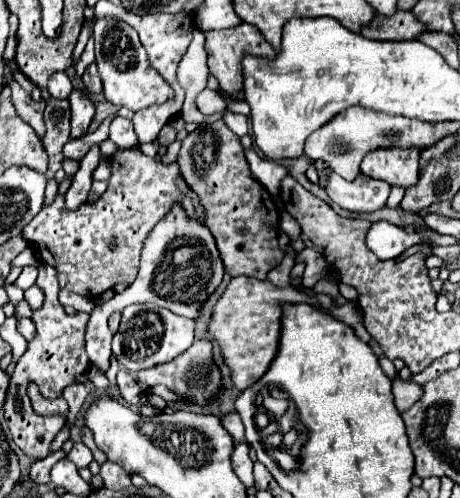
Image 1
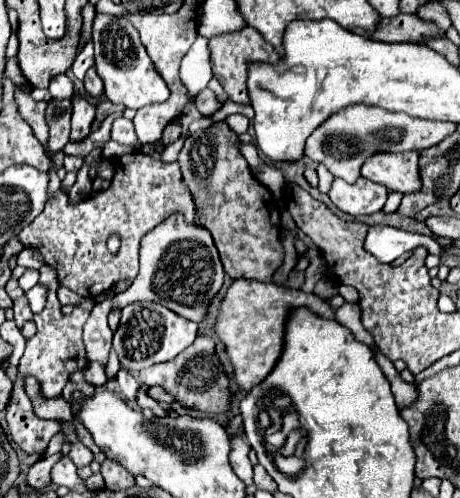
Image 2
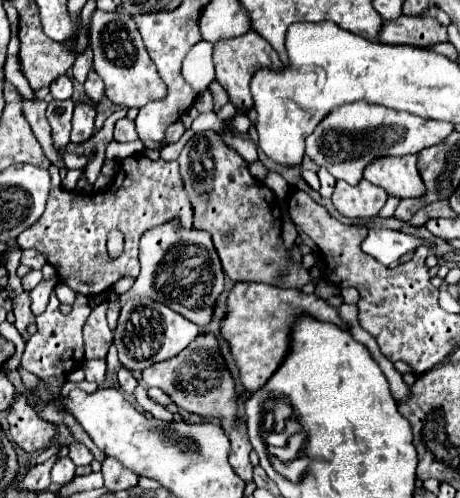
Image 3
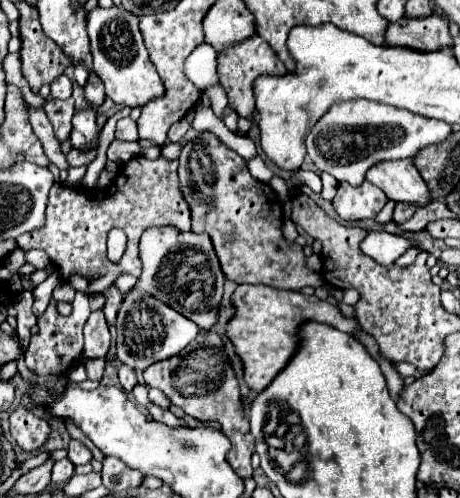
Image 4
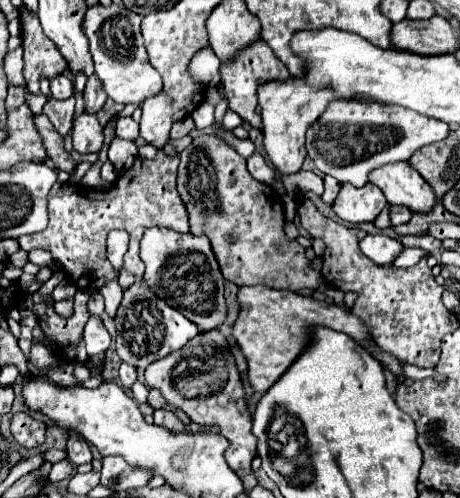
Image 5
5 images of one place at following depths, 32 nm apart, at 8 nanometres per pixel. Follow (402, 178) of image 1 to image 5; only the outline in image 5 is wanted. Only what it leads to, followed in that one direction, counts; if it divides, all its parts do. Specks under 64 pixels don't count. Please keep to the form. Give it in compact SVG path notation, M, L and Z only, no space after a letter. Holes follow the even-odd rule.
M404 162L384 164L368 174L368 180L376 184L390 204L408 206L412 212L428 212L436 204L436 196L432 188L424 182L424 178Z

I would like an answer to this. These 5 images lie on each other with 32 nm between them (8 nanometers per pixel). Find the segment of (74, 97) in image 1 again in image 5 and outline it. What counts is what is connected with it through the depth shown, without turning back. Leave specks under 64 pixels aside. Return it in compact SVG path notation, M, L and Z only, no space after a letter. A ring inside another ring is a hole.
M82 112L80 116L74 118L72 142L74 142L74 150L78 150L80 154L100 150L100 146L102 146L102 126L98 124L94 114Z

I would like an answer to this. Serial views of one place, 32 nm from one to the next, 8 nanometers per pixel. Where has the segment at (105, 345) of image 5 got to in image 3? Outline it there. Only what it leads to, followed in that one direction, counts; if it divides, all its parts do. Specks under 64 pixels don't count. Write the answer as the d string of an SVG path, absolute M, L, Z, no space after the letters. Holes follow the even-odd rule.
M108 300L98 304L86 320L86 328L84 328L86 358L106 360L108 348L112 344L112 330L106 324L106 310L108 310Z

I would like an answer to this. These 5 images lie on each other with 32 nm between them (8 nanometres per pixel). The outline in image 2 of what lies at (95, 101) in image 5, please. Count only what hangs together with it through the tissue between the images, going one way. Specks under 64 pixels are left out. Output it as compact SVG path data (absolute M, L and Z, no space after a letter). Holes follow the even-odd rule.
M94 66L86 72L84 86L86 86L86 92L88 92L90 96L100 96L100 94L102 94L102 88L104 88L104 86L102 86L102 80L100 80L100 76L98 76L98 72L96 72Z

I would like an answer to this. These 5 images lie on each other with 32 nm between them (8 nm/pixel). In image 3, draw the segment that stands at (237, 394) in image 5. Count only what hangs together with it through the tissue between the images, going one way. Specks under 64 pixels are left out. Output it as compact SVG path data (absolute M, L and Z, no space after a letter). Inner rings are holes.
M204 332L198 334L198 338L172 360L164 360L160 364L152 364L150 368L142 370L142 384L162 388L172 398L172 402L178 404L180 408L184 408L186 412L200 414L200 416L220 416L222 428L232 442L230 466L244 482L252 482L252 464L248 460L252 444L248 440L244 422L238 420L238 416L236 416L234 380L222 362L214 334L204 334Z

